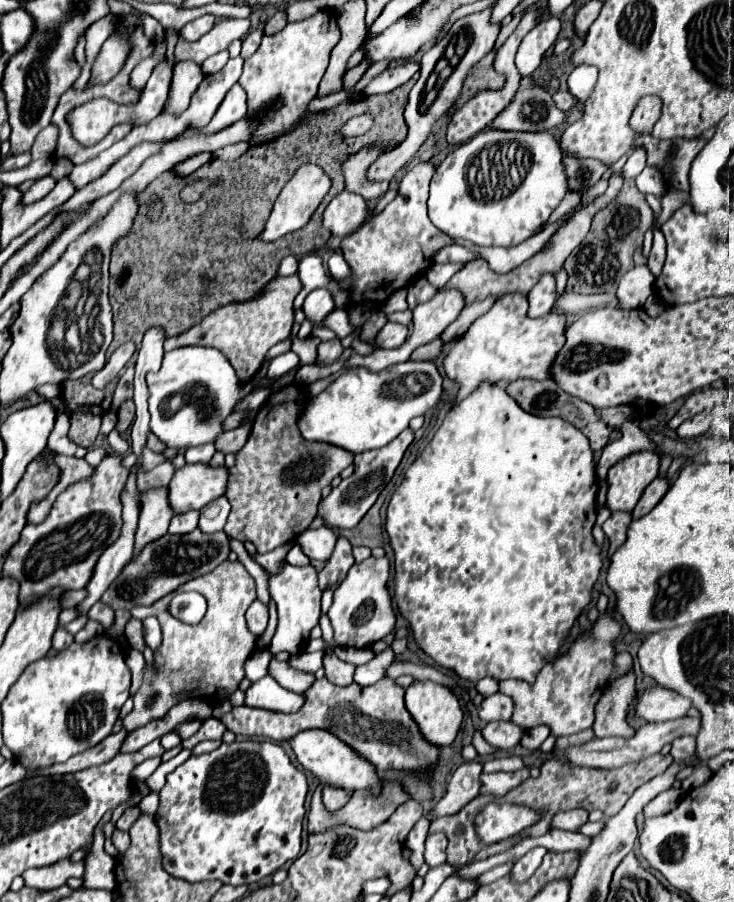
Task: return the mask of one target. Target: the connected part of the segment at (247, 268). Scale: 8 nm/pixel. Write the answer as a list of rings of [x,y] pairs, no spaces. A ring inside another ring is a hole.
[[[417,76],[387,94],[365,96],[357,104],[343,102],[327,116],[321,114],[305,126],[293,130],[291,134],[283,134],[271,142],[251,146],[241,158],[233,162],[219,162],[217,158],[211,160],[211,164],[205,166],[205,174],[201,174],[201,178],[207,178],[211,186],[193,204],[183,202],[179,192],[195,176],[179,178],[175,176],[175,172],[165,172],[143,192],[139,192],[135,196],[139,200],[135,224],[131,226],[131,232],[127,236],[115,242],[111,256],[109,298],[115,322],[113,344],[123,344],[131,340],[135,342],[135,346],[139,346],[145,330],[157,324],[165,326],[173,334],[185,332],[185,328],[191,328],[193,324],[201,322],[209,312],[217,310],[219,306],[225,306],[235,300],[247,302],[255,298],[257,292],[277,274],[283,256],[305,256],[317,248],[323,248],[329,236],[317,236],[323,234],[321,214],[327,204],[321,204],[319,210],[313,214],[311,222],[299,232],[291,232],[271,244],[257,240],[257,236],[265,228],[265,222],[281,188],[303,162],[317,164],[327,174],[331,174],[333,186],[327,196],[329,202],[329,198],[343,190],[341,162],[347,154],[359,150],[365,142],[403,142],[407,134],[403,110],[407,104],[407,94],[413,88],[415,80]],[[367,110],[375,116],[375,124],[367,132],[367,138],[359,138],[359,142],[351,142],[351,146],[339,140],[337,130],[343,126],[343,122]],[[155,198],[165,204],[165,210],[161,220],[151,222],[147,218],[147,208]],[[141,242],[149,242],[149,246],[141,248]],[[139,256],[143,256],[143,264]],[[203,274],[213,278],[213,284],[205,294],[199,286],[199,278]]]

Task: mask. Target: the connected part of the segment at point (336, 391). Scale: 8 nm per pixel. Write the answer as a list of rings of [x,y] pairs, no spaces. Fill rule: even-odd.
[[[405,362],[389,366],[381,372],[369,372],[367,368],[351,368],[343,376],[339,376],[331,386],[327,386],[319,396],[313,396],[299,420],[299,428],[303,438],[329,442],[341,446],[353,454],[383,448],[393,438],[397,438],[415,416],[423,416],[431,408],[437,406],[443,394],[443,374],[433,362]]]

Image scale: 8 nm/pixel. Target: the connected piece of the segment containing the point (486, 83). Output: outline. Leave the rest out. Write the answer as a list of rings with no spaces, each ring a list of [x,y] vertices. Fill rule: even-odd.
[[[491,50],[475,68],[473,72],[469,72],[465,84],[463,84],[463,92],[459,96],[459,100],[455,102],[459,108],[479,90],[483,88],[501,88],[503,86],[503,76],[497,74],[493,70],[493,56],[495,56],[495,50]]]

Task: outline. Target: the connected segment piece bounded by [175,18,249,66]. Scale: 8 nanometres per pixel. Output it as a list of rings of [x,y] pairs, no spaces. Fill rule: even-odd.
[[[223,20],[211,28],[203,38],[197,42],[179,40],[175,48],[175,62],[179,60],[193,60],[199,66],[213,54],[229,48],[235,38],[243,38],[249,30],[249,20]]]

